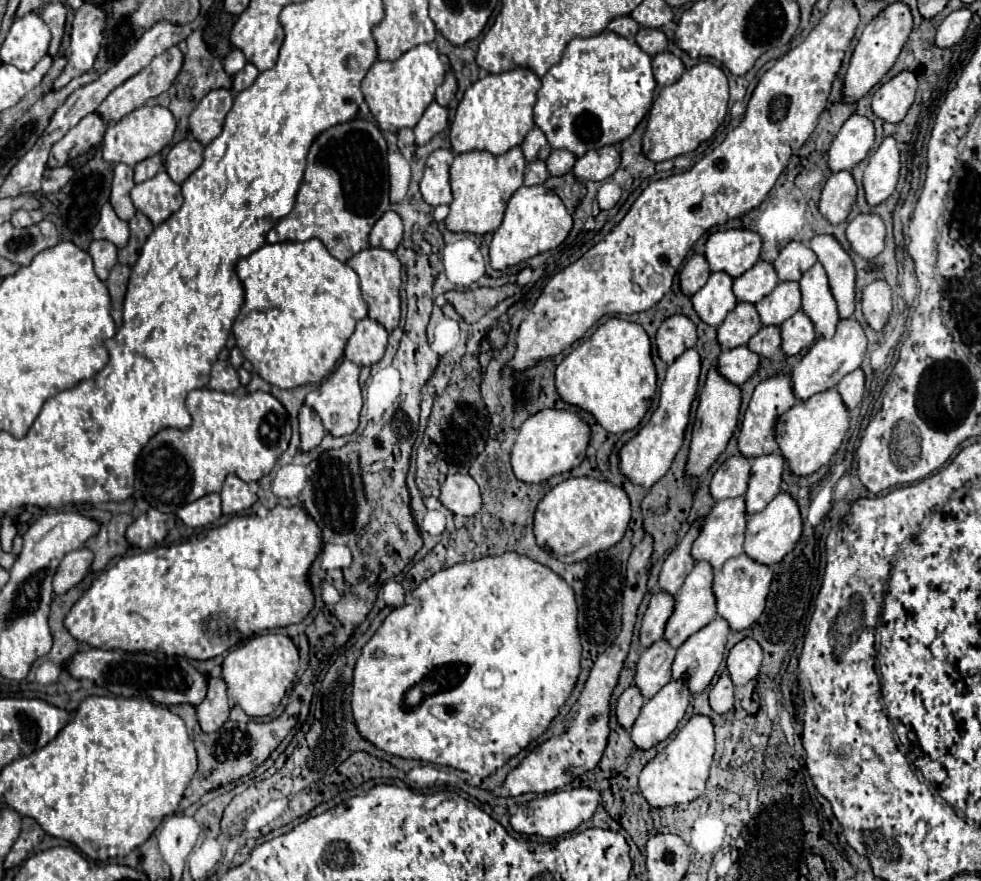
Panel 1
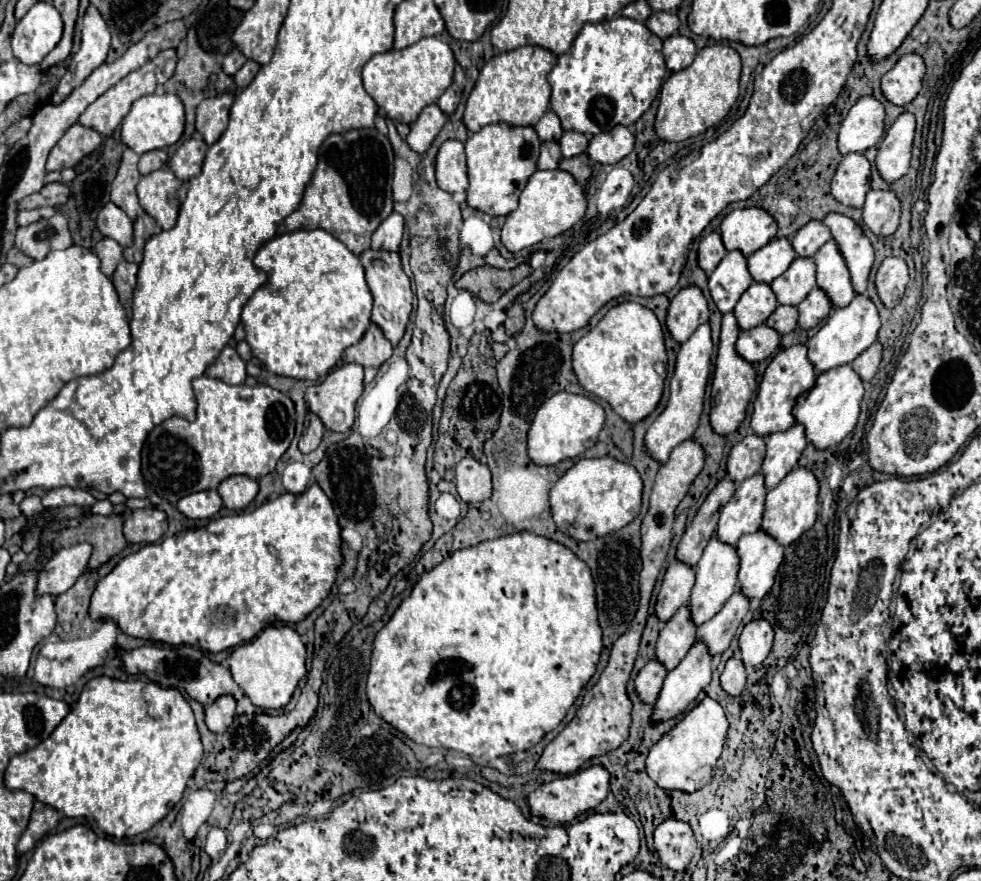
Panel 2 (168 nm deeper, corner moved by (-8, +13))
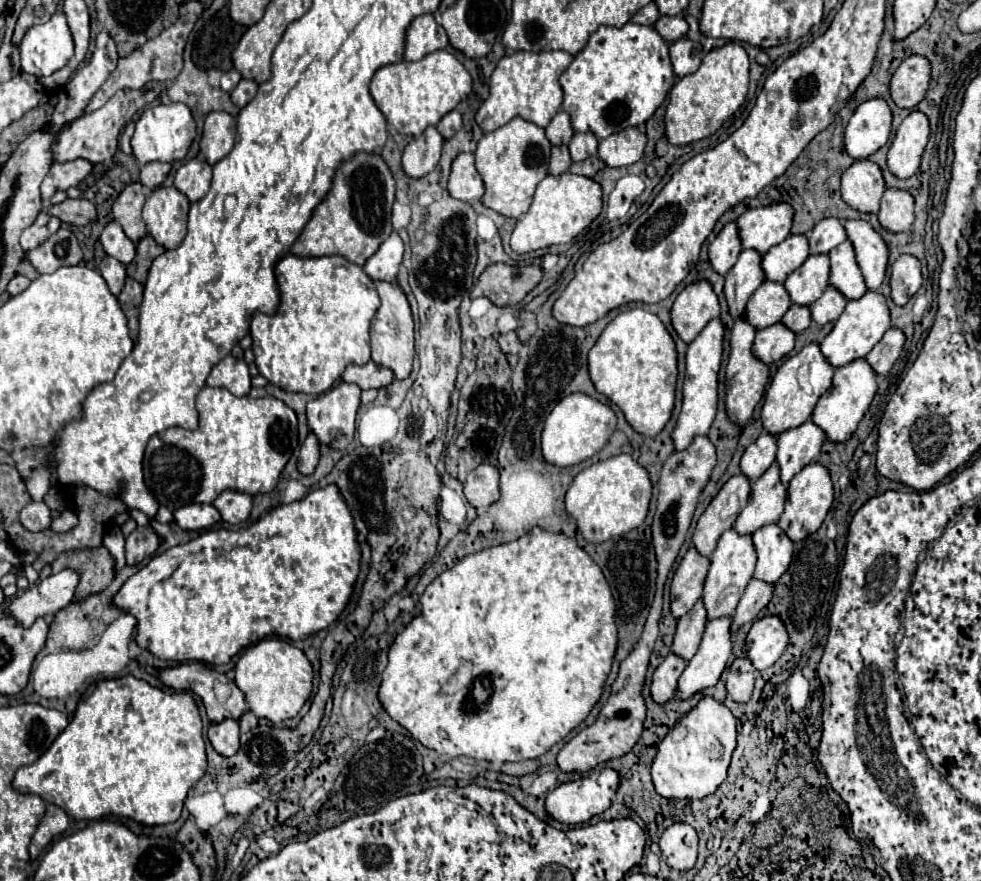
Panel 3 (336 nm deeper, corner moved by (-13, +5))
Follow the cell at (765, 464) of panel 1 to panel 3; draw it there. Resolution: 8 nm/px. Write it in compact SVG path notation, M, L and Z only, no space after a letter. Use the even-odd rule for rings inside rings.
M807 419L799 427L791 427L779 433L777 441L777 463L781 467L781 481L787 485L793 475L797 475L805 465L821 455L821 445L827 441L827 435L821 427Z

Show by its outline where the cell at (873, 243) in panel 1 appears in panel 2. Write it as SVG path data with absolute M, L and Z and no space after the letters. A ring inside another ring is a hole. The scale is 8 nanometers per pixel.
M870 191L862 207L864 225L878 237L888 237L898 229L900 201L892 191Z

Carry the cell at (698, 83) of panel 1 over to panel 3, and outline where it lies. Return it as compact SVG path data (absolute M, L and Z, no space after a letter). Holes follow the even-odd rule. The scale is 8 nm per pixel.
M729 41L723 47L711 49L705 57L701 67L679 79L671 93L669 105L665 113L665 133L671 145L687 145L699 139L713 135L725 119L729 119L745 101L749 91L749 59L745 49Z

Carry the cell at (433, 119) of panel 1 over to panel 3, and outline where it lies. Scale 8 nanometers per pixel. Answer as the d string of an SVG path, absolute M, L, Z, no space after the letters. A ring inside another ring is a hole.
M427 127L421 137L415 137L403 151L401 167L407 177L421 179L431 173L441 157L443 137L437 133L435 127Z

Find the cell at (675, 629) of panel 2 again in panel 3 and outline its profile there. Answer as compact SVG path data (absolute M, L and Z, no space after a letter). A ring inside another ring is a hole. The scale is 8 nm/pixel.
M697 601L693 605L693 609L677 621L673 653L683 657L685 661L689 661L699 649L705 625L707 625L707 611L703 607L703 601Z

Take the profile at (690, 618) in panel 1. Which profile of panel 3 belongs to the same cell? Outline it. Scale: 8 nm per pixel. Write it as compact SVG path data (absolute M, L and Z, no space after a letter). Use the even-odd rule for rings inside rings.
M729 529L721 535L717 549L711 555L711 567L709 567L709 575L707 575L705 591L703 591L703 603L705 603L709 619L717 619L717 617L735 613L735 607L737 607L747 583L753 577L755 563L757 563L757 553L755 553L751 535L741 535L735 529Z

